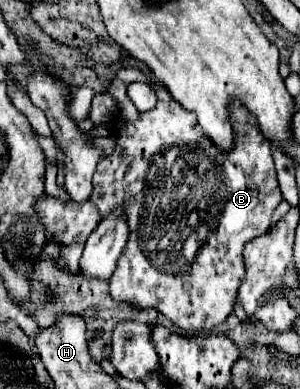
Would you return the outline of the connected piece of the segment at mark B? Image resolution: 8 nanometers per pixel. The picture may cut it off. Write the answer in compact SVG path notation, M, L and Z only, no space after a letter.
M121 68L113 84L109 86L109 94L117 98L121 110L119 120L115 120L119 144L113 156L107 156L97 164L97 172L93 176L95 188L91 194L91 202L99 208L101 216L105 216L105 210L115 208L123 198L127 204L131 228L129 242L117 262L117 270L111 276L109 292L115 300L127 300L141 308L155 308L183 330L209 330L219 326L233 312L235 294L243 280L241 250L245 242L251 242L253 238L269 230L271 214L283 200L273 166L271 144L257 128L255 116L251 116L237 104L237 144L231 150L235 152L235 160L231 154L229 166L229 158L225 152L215 154L215 144L205 138L203 130L199 128L197 116L181 108L181 104L169 96L165 86L149 82L157 92L157 106L149 112L139 112L135 108L135 104L127 96L127 86L131 82L141 82L141 76L143 74L137 68Z

